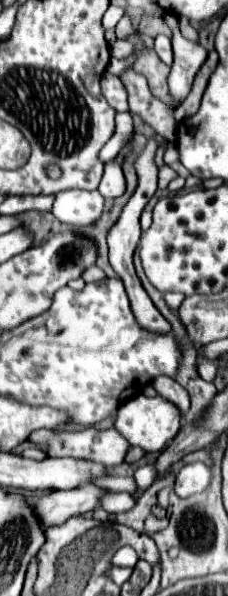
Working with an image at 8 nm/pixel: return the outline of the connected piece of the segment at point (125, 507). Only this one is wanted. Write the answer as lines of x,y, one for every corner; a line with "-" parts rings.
110,493
102,499
102,509
108,513
126,513
136,505
136,499
128,493

